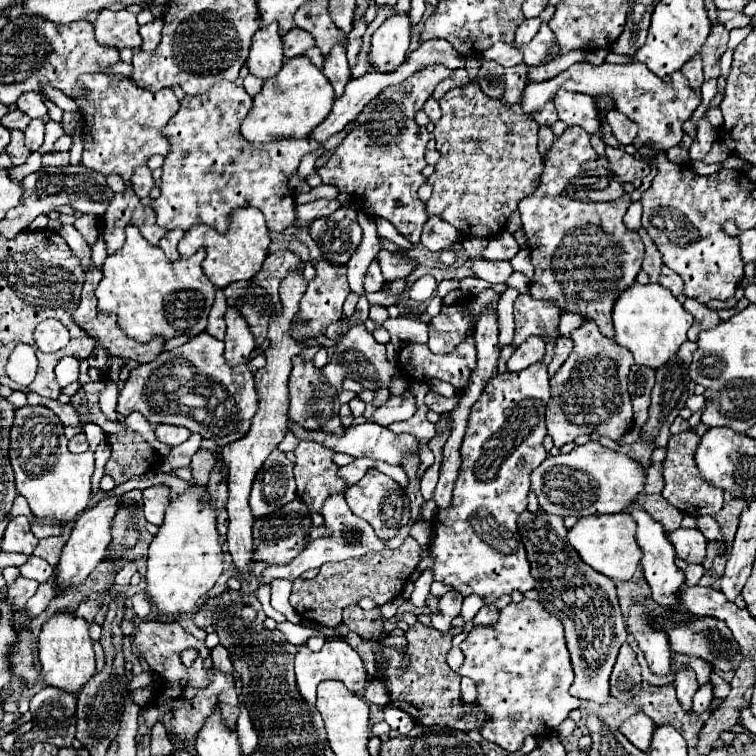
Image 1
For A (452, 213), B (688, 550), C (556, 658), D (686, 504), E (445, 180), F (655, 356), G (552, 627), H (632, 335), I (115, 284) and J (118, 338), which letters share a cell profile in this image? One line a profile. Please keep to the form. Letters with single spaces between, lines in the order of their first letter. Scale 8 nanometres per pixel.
A E
B
C G
D
F H
I
J

